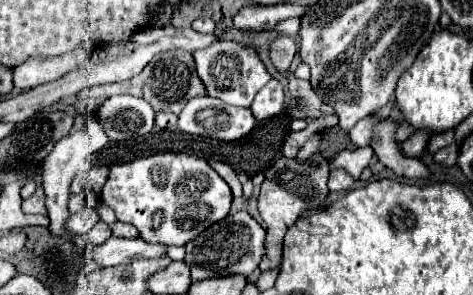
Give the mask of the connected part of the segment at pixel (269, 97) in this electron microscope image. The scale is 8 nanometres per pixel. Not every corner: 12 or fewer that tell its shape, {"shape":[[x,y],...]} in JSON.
{"shape":[[269,80],[255,96],[251,112],[257,120],[281,114],[283,84]]}

